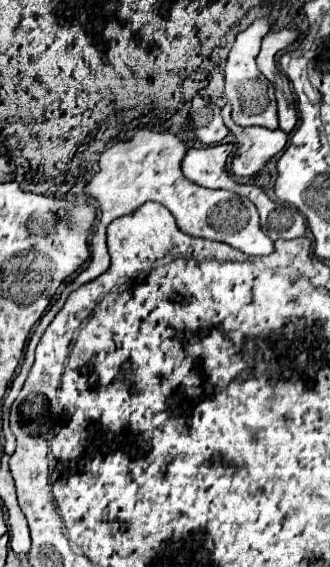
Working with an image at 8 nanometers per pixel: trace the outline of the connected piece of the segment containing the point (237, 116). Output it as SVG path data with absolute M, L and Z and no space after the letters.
M267 18L255 20L245 32L235 38L235 44L227 56L225 64L225 96L227 102L233 106L231 118L239 126L263 126L263 128L277 128L277 106L275 106L275 90L271 82L257 70L255 56L259 54L259 46L263 36L269 32L271 22Z

